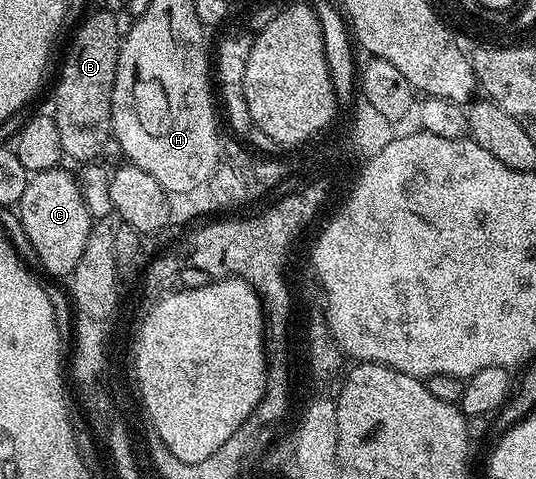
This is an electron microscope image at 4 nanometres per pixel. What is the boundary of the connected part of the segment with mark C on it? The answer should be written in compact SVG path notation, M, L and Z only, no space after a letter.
M65 167L33 174L28 187L24 187L24 195L20 195L16 212L24 227L24 235L28 235L28 243L32 243L32 251L36 251L37 264L43 265L54 277L69 278L70 274L74 272L76 263L80 263L80 255L84 252L84 243L88 243L92 224L90 211L85 205L84 195L81 193L77 176L73 172L69 173Z

